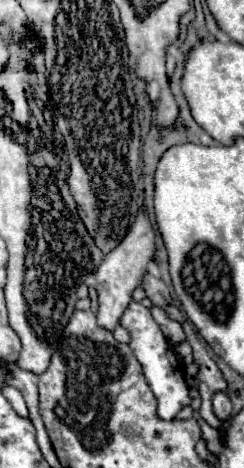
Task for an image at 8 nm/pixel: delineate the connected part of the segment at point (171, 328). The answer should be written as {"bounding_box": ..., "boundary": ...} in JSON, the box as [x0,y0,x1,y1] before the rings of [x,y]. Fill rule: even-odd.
{"bounding_box":[150,306,186,346],"boundary":[[[152,306],[150,311],[162,332],[173,346],[186,339],[181,324],[168,318],[161,308]]]}

